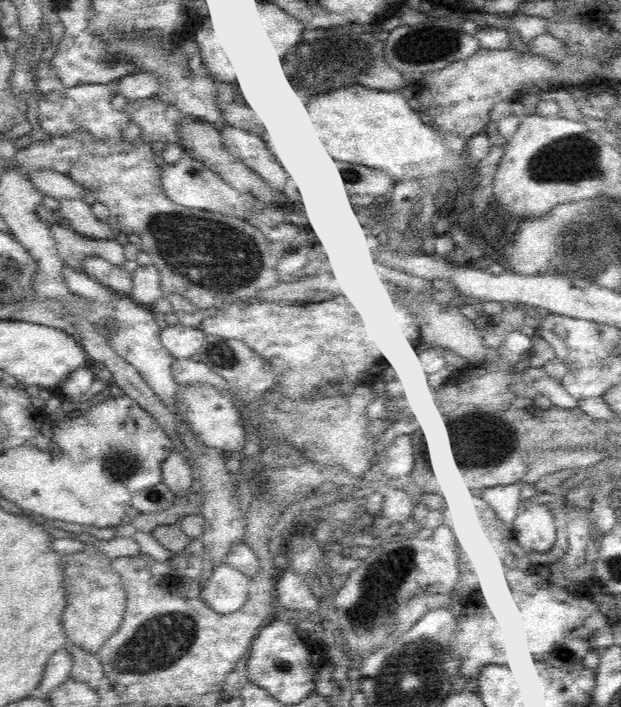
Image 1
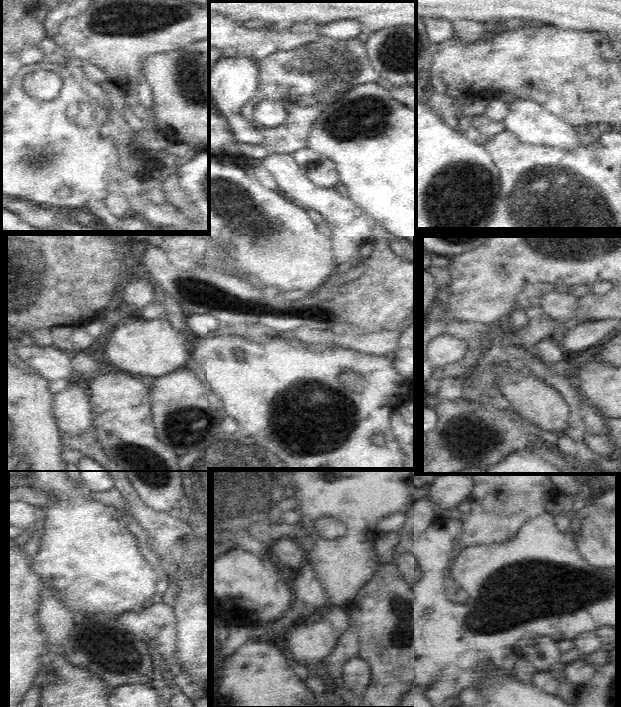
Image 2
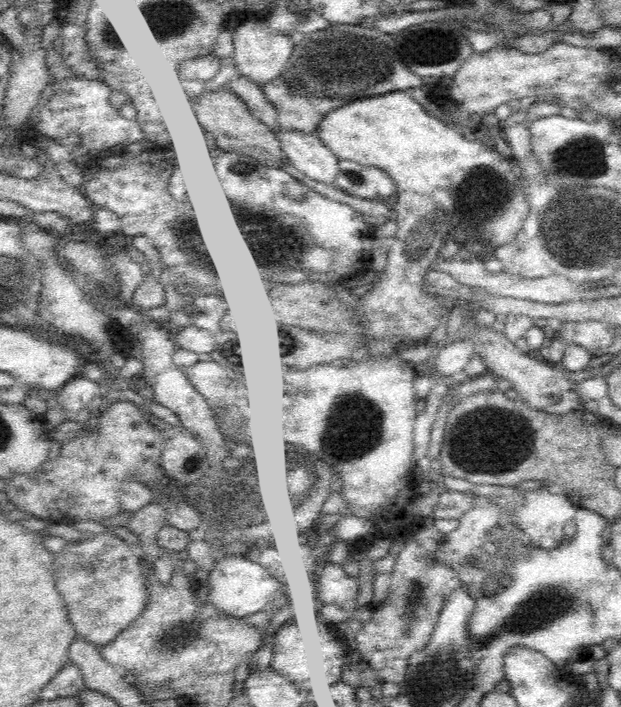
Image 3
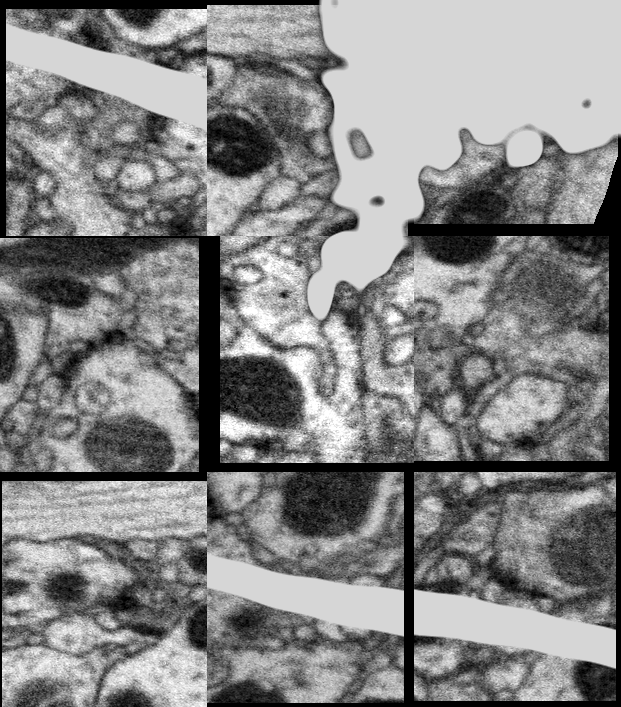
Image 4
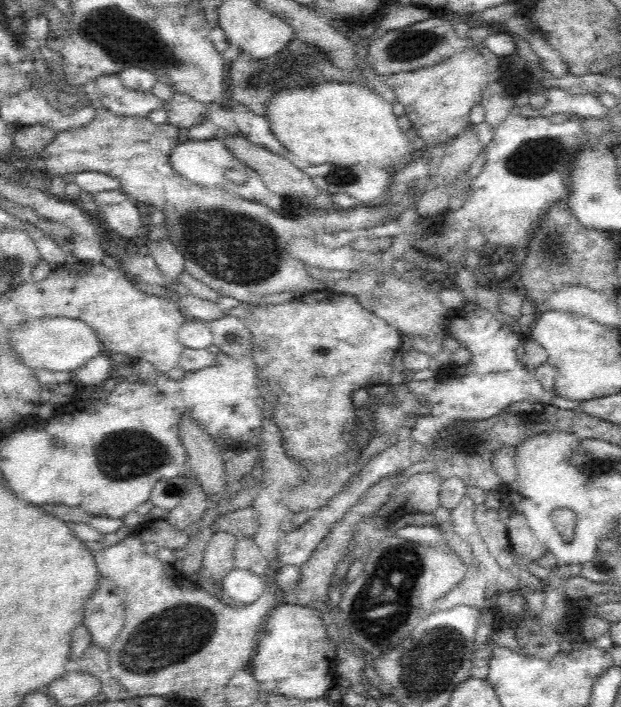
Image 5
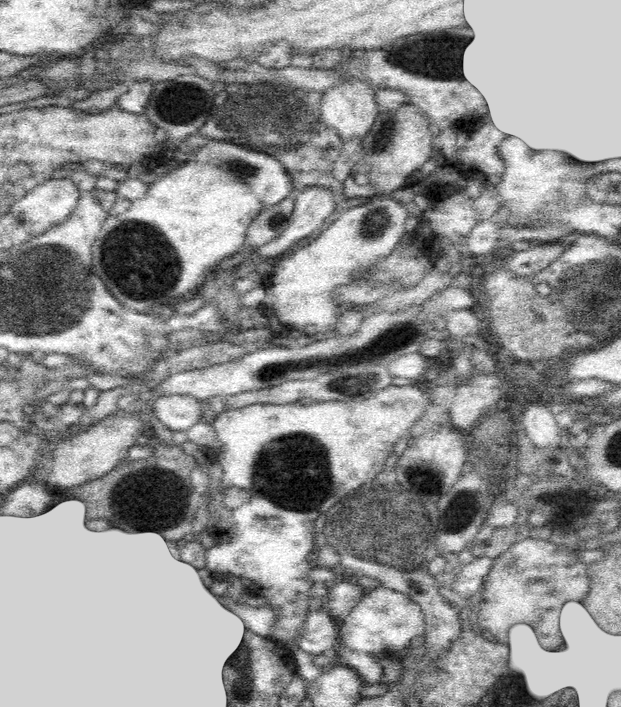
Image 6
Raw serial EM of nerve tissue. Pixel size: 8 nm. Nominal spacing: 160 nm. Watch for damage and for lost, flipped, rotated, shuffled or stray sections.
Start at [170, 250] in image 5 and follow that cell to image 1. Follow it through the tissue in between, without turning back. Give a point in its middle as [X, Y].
[146, 282]

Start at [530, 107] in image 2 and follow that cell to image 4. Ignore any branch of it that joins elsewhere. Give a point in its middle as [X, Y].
[74, 634]

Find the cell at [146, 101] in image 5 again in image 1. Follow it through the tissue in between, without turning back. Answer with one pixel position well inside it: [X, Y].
[62, 109]

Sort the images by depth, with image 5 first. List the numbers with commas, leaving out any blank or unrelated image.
5, 1, 3, 6, 2, 4

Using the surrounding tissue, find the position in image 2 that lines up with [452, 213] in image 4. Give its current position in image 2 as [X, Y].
[119, 638]

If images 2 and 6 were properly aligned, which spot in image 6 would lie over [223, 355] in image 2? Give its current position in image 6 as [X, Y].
[379, 406]

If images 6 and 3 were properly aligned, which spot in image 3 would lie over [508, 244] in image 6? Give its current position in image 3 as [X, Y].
[83, 230]

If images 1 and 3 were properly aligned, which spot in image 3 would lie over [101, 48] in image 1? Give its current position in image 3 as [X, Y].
[109, 44]

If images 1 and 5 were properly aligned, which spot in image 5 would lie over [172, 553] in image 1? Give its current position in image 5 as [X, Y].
[183, 548]

